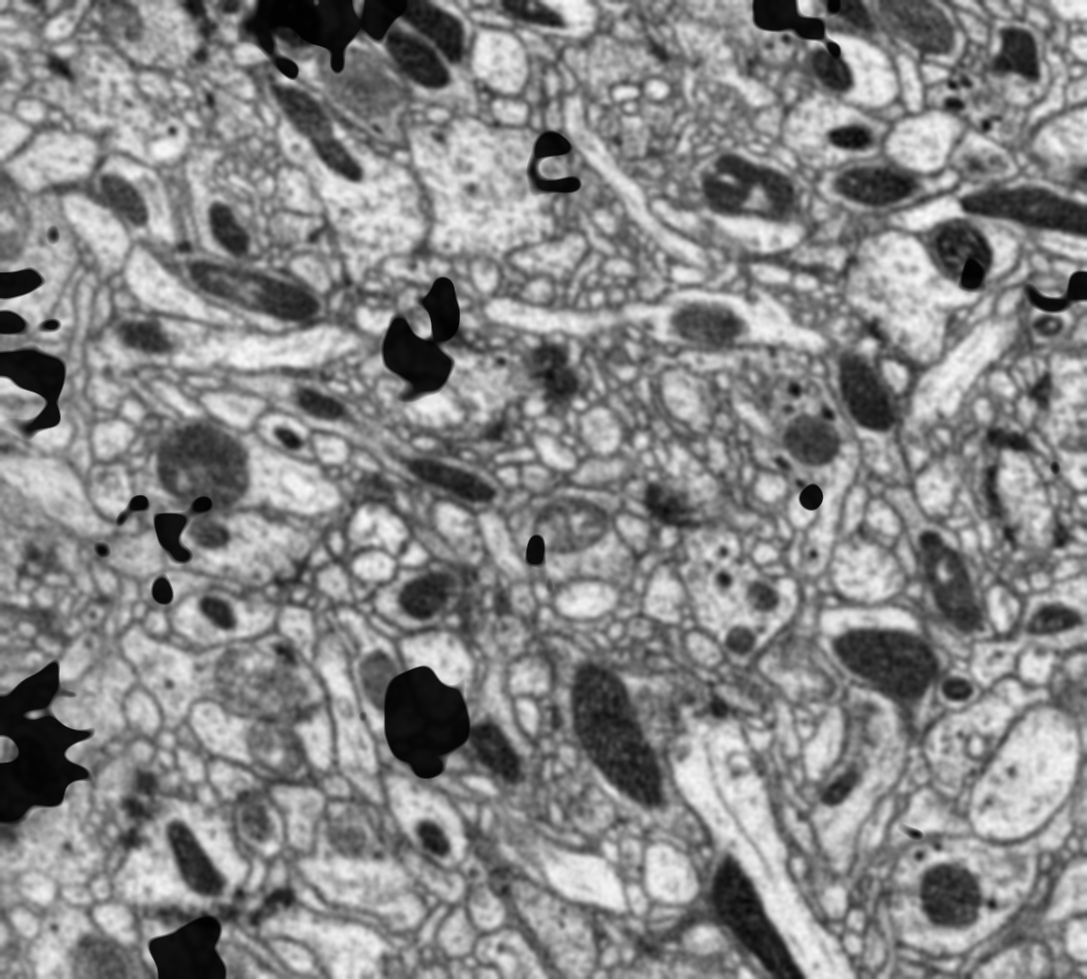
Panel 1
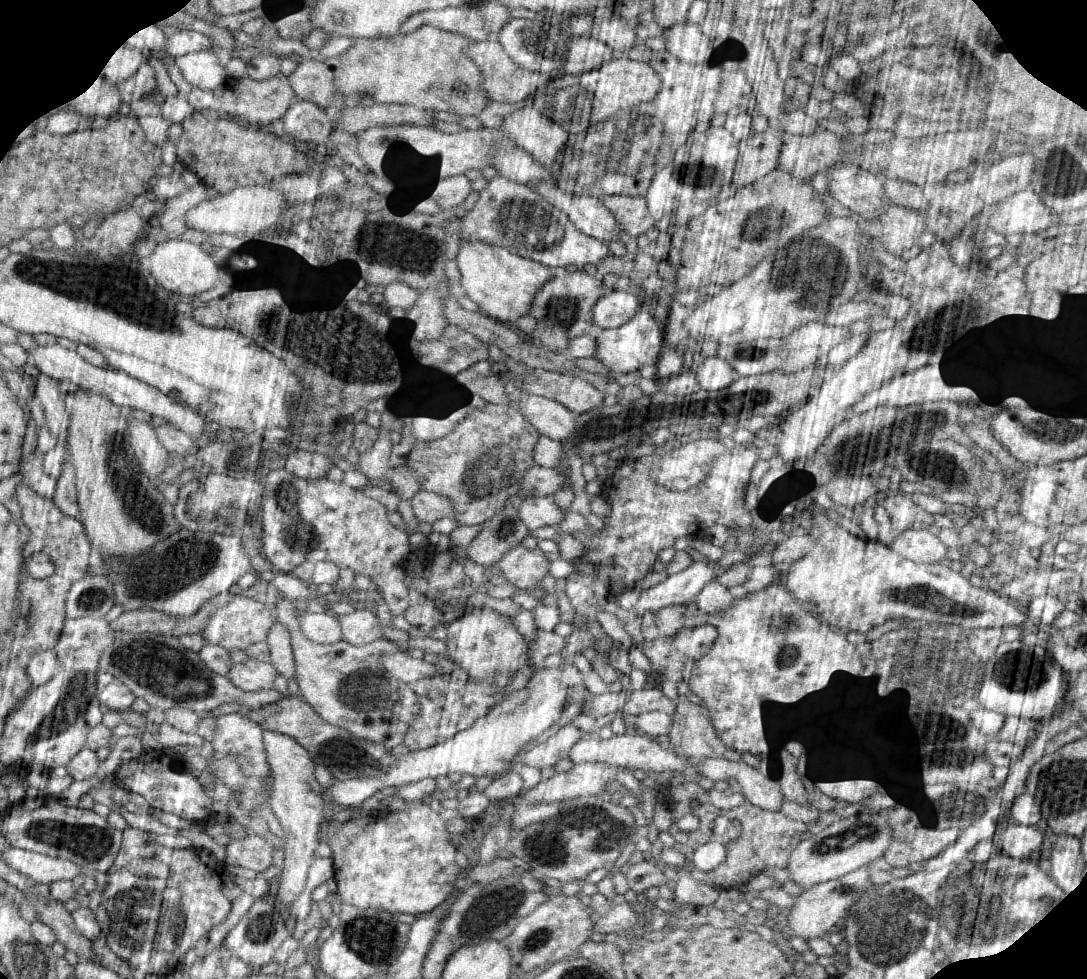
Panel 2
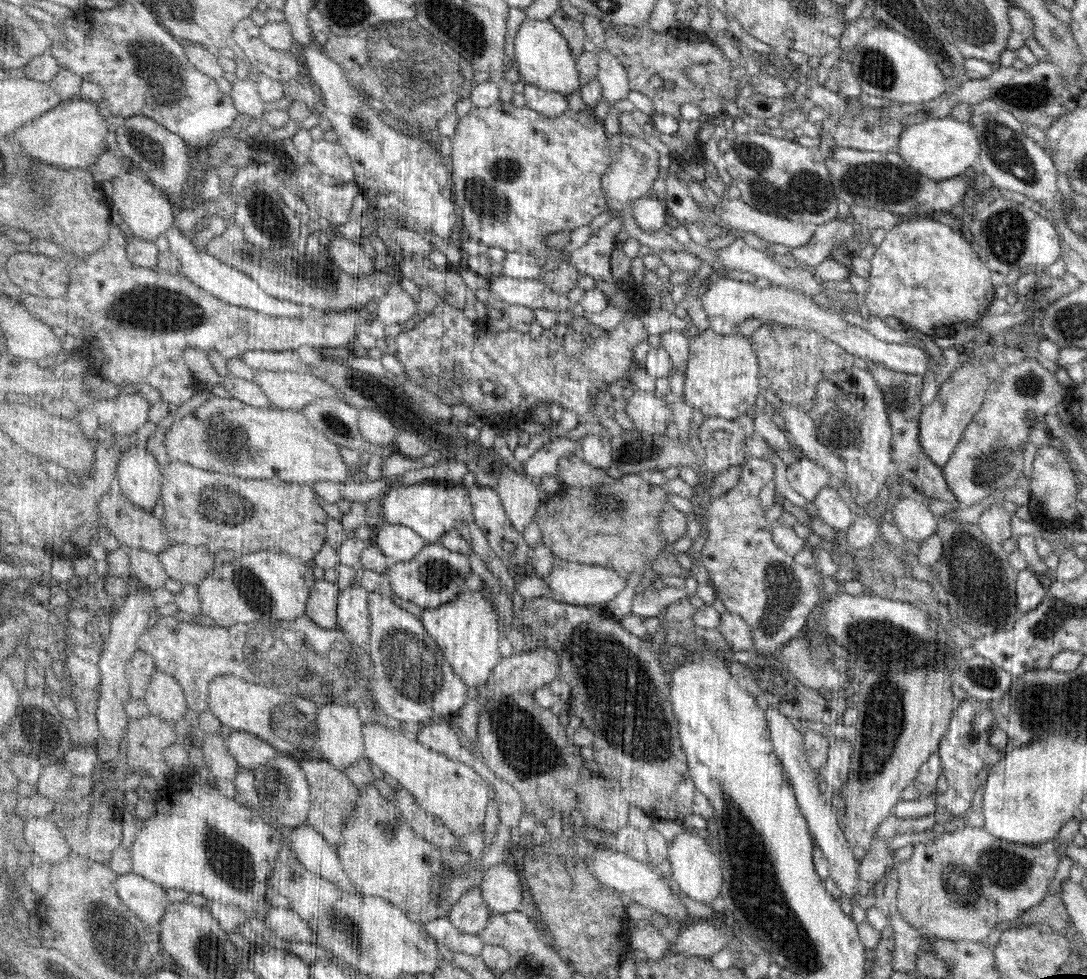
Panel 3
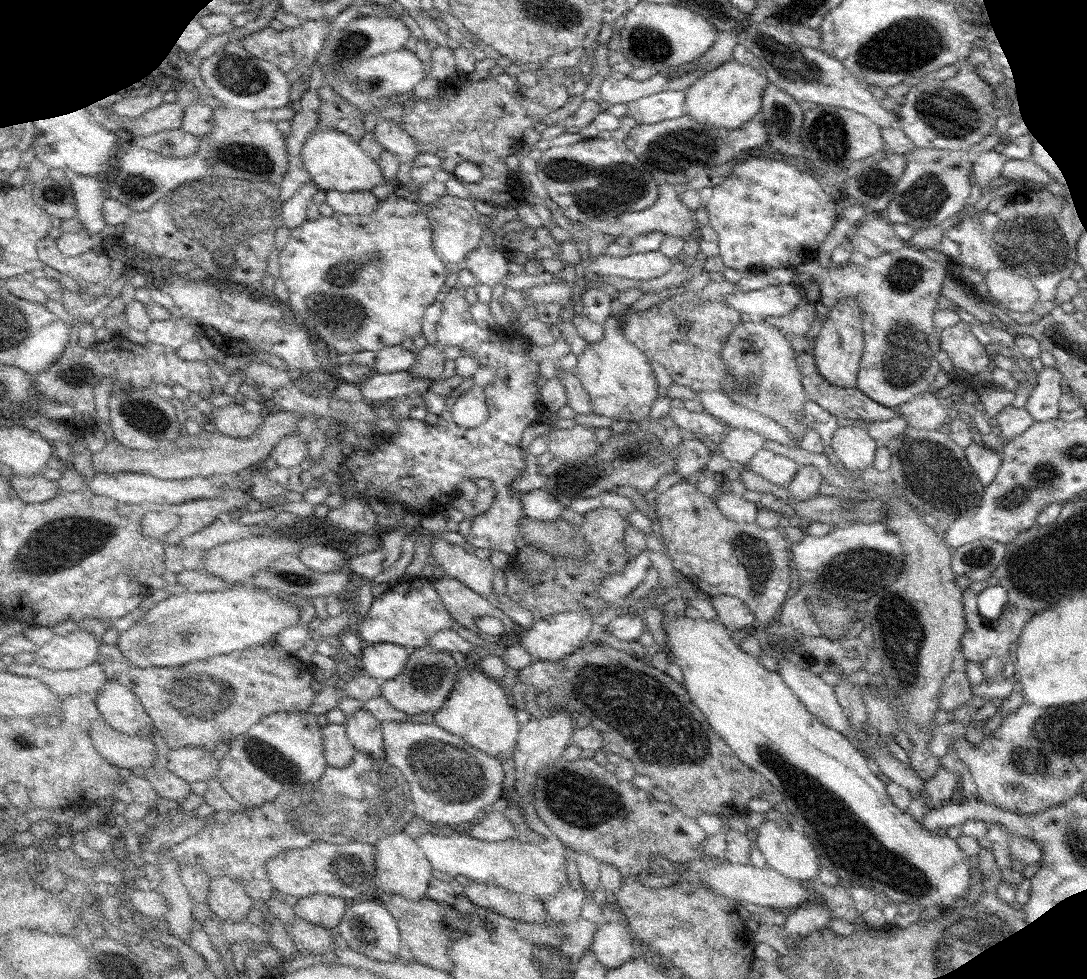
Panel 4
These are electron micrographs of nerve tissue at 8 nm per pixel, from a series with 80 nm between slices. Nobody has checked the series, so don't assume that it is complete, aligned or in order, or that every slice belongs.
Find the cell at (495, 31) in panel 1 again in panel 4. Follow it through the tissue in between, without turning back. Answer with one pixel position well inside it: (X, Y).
(335, 160)

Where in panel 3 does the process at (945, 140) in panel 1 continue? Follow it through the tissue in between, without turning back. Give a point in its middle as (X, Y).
(938, 149)

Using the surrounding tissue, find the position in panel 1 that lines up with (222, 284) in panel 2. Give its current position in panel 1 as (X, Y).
(656, 840)

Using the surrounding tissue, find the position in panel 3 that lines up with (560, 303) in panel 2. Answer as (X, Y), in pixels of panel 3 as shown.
(433, 585)

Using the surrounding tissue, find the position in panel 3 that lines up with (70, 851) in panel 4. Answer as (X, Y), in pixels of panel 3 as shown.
(38, 598)

